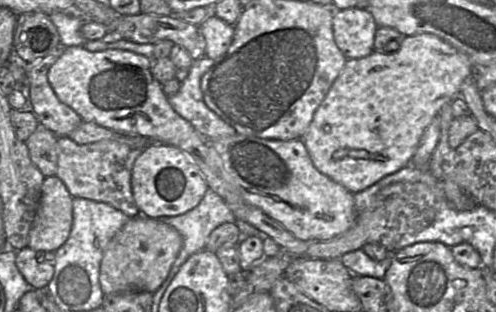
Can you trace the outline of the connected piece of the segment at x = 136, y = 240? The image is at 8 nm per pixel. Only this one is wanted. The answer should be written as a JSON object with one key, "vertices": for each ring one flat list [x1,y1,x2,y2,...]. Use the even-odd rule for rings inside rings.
{"vertices":[[141,214,131,217,105,248,99,272,103,295,123,292,155,293,167,278,182,243,178,230,160,219]]}

